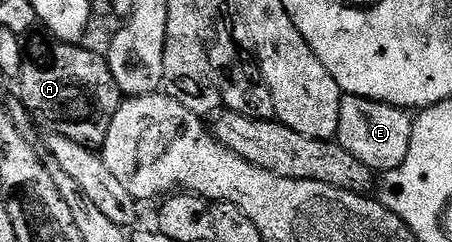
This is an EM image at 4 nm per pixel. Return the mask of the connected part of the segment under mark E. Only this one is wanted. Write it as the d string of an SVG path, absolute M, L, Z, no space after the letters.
M343 94L340 105L340 125L336 142L352 157L364 161L376 173L385 173L399 167L408 157L412 129L414 128L411 116L403 108L393 107L368 97Z

